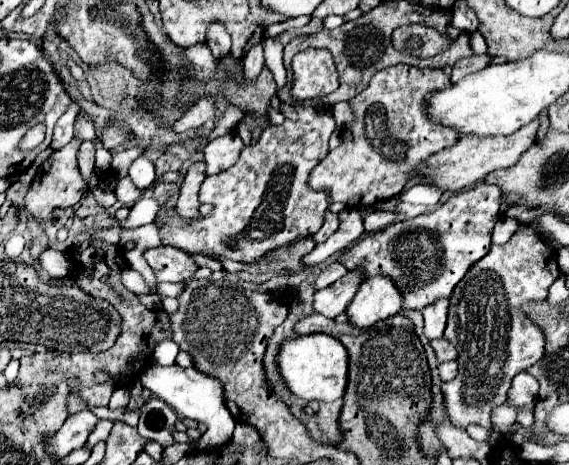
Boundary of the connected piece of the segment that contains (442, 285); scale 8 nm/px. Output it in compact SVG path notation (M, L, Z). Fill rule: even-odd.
M479 184L471 190L457 192L451 196L443 206L439 206L431 214L423 214L411 220L401 220L385 230L379 230L375 234L367 234L359 242L355 242L351 248L347 248L341 254L341 262L347 266L347 270L353 270L355 266L361 266L365 270L365 278L385 274L395 280L399 290L403 292L403 308L405 310L421 310L427 304L433 304L439 298L451 296L457 282L465 276L465 272L485 256L485 252L491 248L491 230L499 218L499 208L503 202L503 192L495 188L493 184Z

